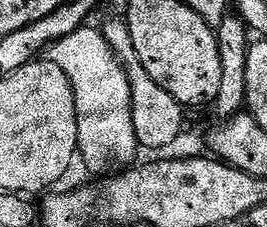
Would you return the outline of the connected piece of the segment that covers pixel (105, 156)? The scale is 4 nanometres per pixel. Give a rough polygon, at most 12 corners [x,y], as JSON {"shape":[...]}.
{"shape":[[81,27],[47,48],[77,107],[93,168],[139,153],[131,86],[104,35]]}

